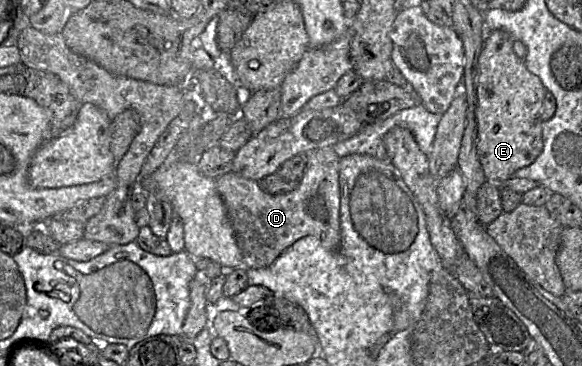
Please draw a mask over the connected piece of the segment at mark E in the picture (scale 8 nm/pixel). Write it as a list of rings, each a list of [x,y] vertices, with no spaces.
[[[506,30],[488,31],[478,61],[477,149],[487,182],[491,184],[503,184],[518,169],[530,165],[543,150],[541,112],[547,89],[515,53],[514,42]]]

